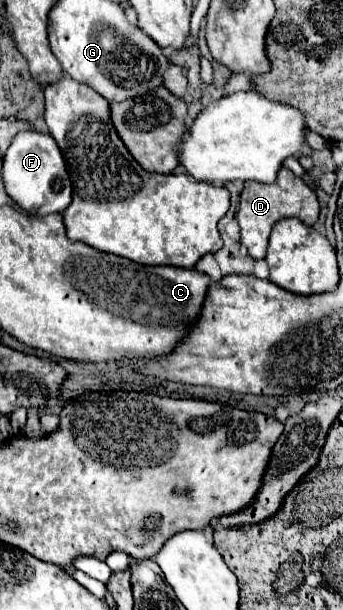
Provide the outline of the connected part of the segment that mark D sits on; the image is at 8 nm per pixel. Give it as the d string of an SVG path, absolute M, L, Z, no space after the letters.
M286 167L278 171L278 179L272 185L248 181L244 183L244 191L240 195L240 209L236 213L236 219L240 223L240 233L242 233L242 245L248 249L250 257L264 259L268 237L276 221L284 217L296 217L306 225L314 225L318 221L318 213L320 213L320 205L318 205L316 191L310 189L300 177L296 177Z

